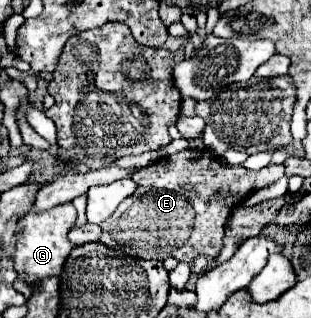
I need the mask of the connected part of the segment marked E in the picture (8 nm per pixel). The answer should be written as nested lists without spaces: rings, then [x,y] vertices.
[[[197,149],[163,157],[133,175],[137,191],[99,225],[103,229],[99,243],[141,259],[165,261],[173,257],[189,263],[199,255],[217,257],[233,207],[257,189],[281,179],[283,173],[283,165],[269,165],[261,171],[223,165],[211,151]]]

